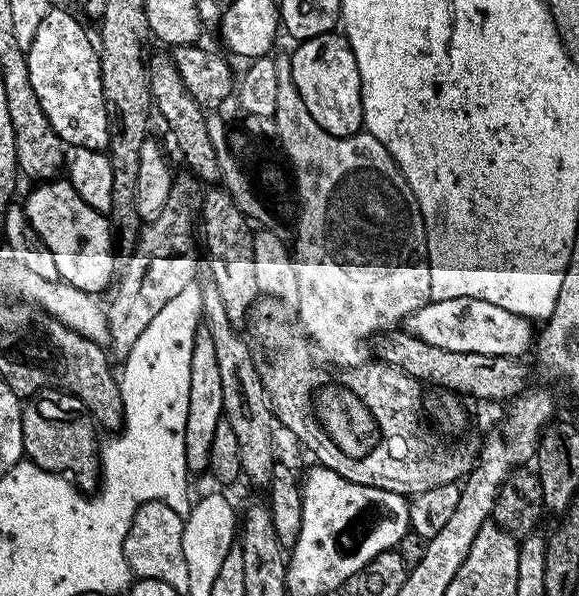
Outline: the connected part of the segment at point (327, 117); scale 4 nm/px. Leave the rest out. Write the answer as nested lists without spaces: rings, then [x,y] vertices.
[[[337,30],[327,34],[319,34],[310,40],[300,41],[297,49],[291,52],[291,74],[297,87],[297,92],[303,98],[303,106],[315,118],[315,122],[327,134],[332,136],[354,136],[363,128],[363,102],[361,101],[361,83],[359,82],[359,66],[355,62],[355,54],[347,42],[347,38]]]

